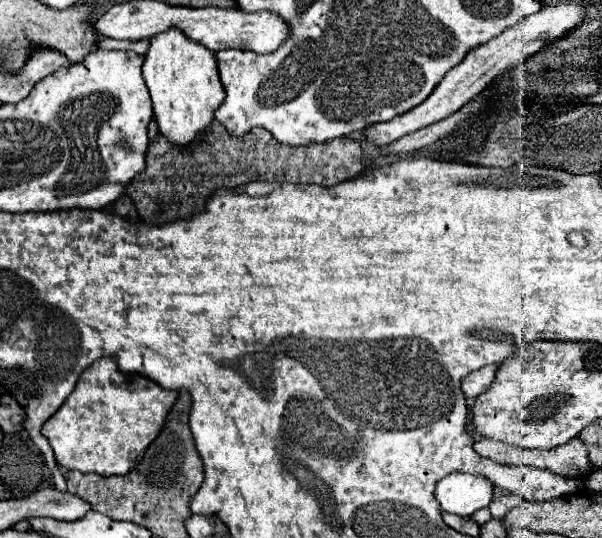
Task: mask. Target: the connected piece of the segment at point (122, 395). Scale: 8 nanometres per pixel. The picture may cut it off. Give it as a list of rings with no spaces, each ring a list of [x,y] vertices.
[[[100,358],[82,372],[72,394],[44,424],[42,434],[50,442],[56,462],[66,470],[96,472],[104,476],[126,474],[134,468],[136,460],[140,460],[140,452],[144,452],[144,448],[156,438],[156,432],[160,432],[160,424],[164,424],[164,412],[172,408],[176,396],[176,390],[164,390],[148,378],[142,378],[138,374],[122,374],[114,358]]]

